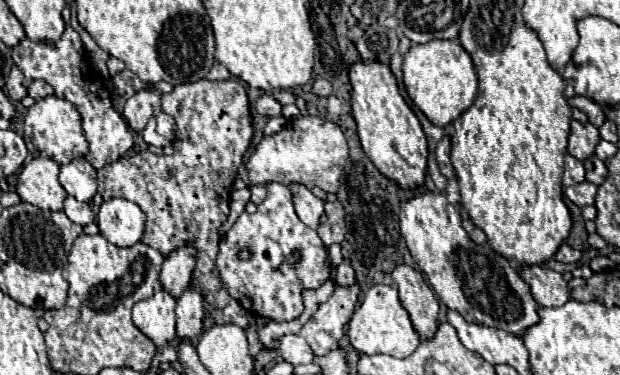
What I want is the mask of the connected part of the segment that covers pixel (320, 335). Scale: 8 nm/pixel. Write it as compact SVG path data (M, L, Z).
M357 284L349 288L335 286L335 294L325 304L321 304L311 320L301 328L299 336L307 340L315 356L325 356L327 352L331 352L331 348L335 348L335 344L339 344L339 340L343 338L343 328L347 320L351 320L357 296Z

